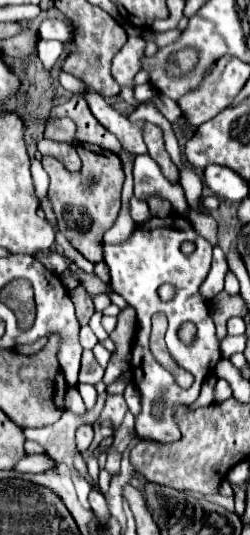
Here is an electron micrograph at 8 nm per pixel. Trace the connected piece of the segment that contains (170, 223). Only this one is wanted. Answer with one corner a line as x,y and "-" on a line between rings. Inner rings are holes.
170,216
170,218
150,218
134,228
134,232
120,244
104,244
104,262
110,270
110,284
114,292
118,292
134,310
136,310
136,336
132,346
133,379
138,392
140,392
140,414
136,416
136,434
142,440
156,440
156,442
176,442
180,438
178,424
174,420
174,408
178,404
192,404
198,394
204,378
214,370
216,362
220,360
220,346
216,340
214,320
210,320
210,308
206,298
200,294
200,286
208,276
210,264
212,264
212,244
208,240
202,240
196,232
192,232
192,224
182,216
-
184,240
192,240
196,244
196,250
190,256
184,256
180,252
180,244
-
164,282
172,282
176,286
176,296
170,302
160,302
158,288
-
156,312
164,312
168,318
168,350
172,358
186,368
194,376
194,384
188,390
182,390
170,372
156,362
156,358
150,354
148,348
148,332
150,332
150,318
-
182,322
194,322
198,328
196,342
192,346
184,346
178,340
178,328
-
164,390
168,390
168,406
162,422
156,422
150,414
150,406
154,398

